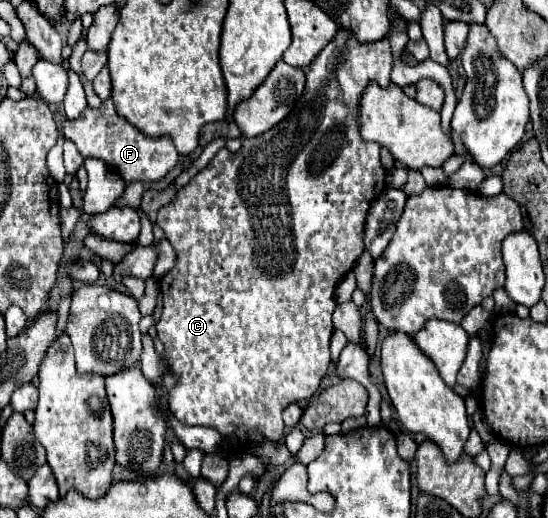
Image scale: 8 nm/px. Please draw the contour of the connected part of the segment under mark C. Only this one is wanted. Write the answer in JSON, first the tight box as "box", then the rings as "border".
{"box":[156,28,394,452],"border":[[[338,28],[336,36],[328,46],[322,48],[318,58],[306,68],[306,88],[294,110],[270,132],[264,132],[254,138],[244,138],[242,148],[238,152],[228,152],[222,148],[212,162],[198,172],[188,186],[180,188],[176,198],[162,206],[158,210],[158,226],[166,232],[168,242],[174,246],[178,254],[176,266],[160,278],[160,290],[164,300],[162,316],[156,324],[158,338],[162,340],[166,354],[170,356],[170,372],[180,380],[176,388],[170,390],[168,404],[172,414],[190,426],[212,426],[222,432],[222,436],[228,440],[230,450],[244,452],[248,448],[246,434],[252,428],[258,428],[264,432],[264,436],[272,442],[278,442],[284,436],[284,422],[282,422],[282,410],[288,404],[308,400],[316,394],[322,378],[326,376],[326,370],[330,366],[330,338],[334,332],[332,324],[332,312],[336,308],[334,290],[342,274],[350,272],[364,252],[362,242],[362,228],[366,214],[370,210],[370,204],[374,198],[378,198],[376,190],[386,190],[386,170],[380,162],[380,146],[374,142],[366,142],[360,136],[358,126],[358,100],[362,98],[366,86],[370,82],[376,82],[378,86],[386,88],[390,86],[390,72],[394,66],[394,54],[390,48],[388,38],[380,38],[378,42],[358,42],[356,34],[346,28]]]}

